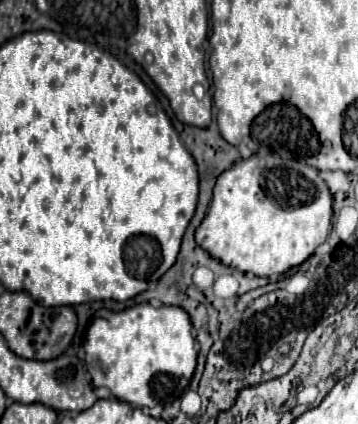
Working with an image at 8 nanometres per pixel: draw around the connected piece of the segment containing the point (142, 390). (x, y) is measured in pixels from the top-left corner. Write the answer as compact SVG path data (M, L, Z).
M151 303L117 313L99 309L87 329L85 365L95 387L107 387L113 397L133 407L173 403L183 395L197 365L189 315L181 307L153 307Z

